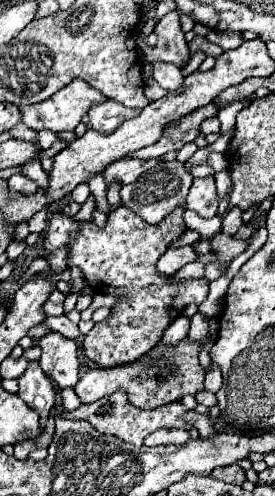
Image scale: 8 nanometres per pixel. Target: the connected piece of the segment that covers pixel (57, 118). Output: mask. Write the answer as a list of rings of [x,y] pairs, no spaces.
[[[75,79],[65,85],[61,91],[49,97],[49,101],[41,101],[29,107],[21,107],[23,123],[35,131],[49,129],[53,133],[73,131],[81,117],[89,111],[91,103],[105,101],[105,97],[89,87],[83,79]]]

